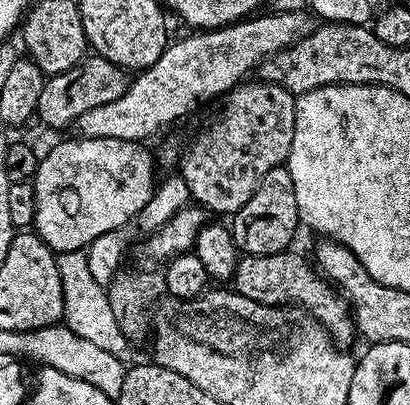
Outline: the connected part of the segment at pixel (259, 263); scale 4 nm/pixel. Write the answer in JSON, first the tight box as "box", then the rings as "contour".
{"box":[233,250,357,350],"contour":[[[295,250],[264,256],[240,255],[233,277],[234,291],[253,302],[301,307],[323,327],[334,344],[344,350],[350,349],[350,344],[357,340],[357,329],[347,297],[336,291],[308,261],[307,264]]]}

